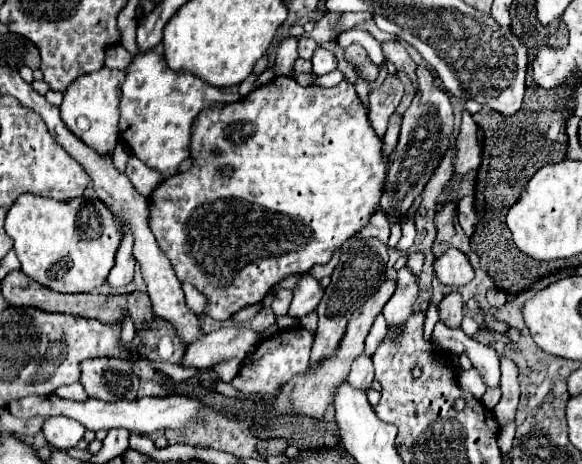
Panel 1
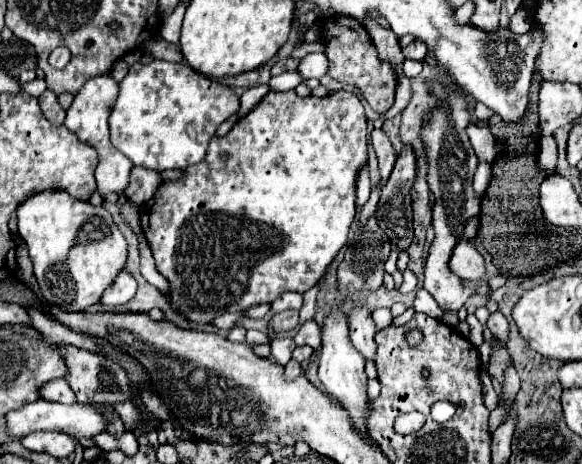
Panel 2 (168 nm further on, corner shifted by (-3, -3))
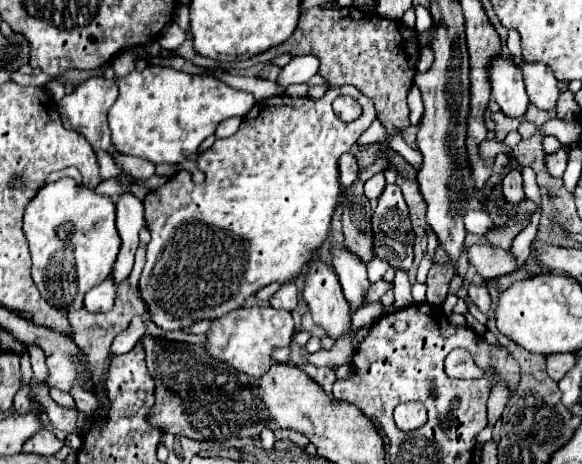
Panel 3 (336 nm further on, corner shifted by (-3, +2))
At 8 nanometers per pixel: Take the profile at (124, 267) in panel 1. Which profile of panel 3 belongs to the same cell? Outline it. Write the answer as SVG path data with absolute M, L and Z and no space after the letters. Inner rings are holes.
M107 277L103 283L95 285L87 295L85 295L85 309L89 311L109 311L115 303L117 295L117 283L113 277Z

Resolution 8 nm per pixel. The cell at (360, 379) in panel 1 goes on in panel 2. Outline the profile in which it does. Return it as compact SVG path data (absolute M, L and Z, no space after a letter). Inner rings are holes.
M357 304L351 314L349 314L349 328L351 328L351 340L355 344L355 348L367 358L367 360L373 360L375 356L375 322L371 318L371 312L367 310L365 304Z

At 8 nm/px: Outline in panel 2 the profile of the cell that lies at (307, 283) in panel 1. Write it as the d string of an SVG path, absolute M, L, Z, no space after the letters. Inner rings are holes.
M285 310L285 312L273 314L273 318L269 322L269 328L273 332L287 332L297 326L299 326L299 312L297 310Z

